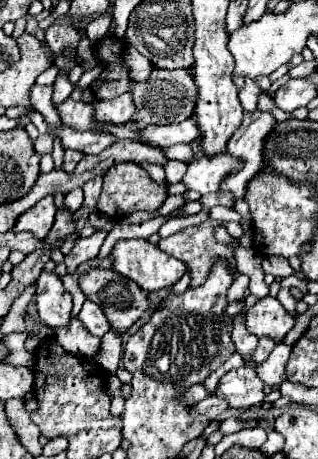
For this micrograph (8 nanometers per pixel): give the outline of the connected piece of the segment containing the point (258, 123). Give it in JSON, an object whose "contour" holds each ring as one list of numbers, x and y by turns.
{"contour":[[255,109,253,113,245,111,241,129,237,129,227,143,227,153,241,157,245,161,245,167,241,169,241,173,225,179,221,191,231,191,235,193,235,199,243,199,249,179,263,165,263,145,267,135,273,133,275,125,277,119,271,113,263,113,259,109]]}

